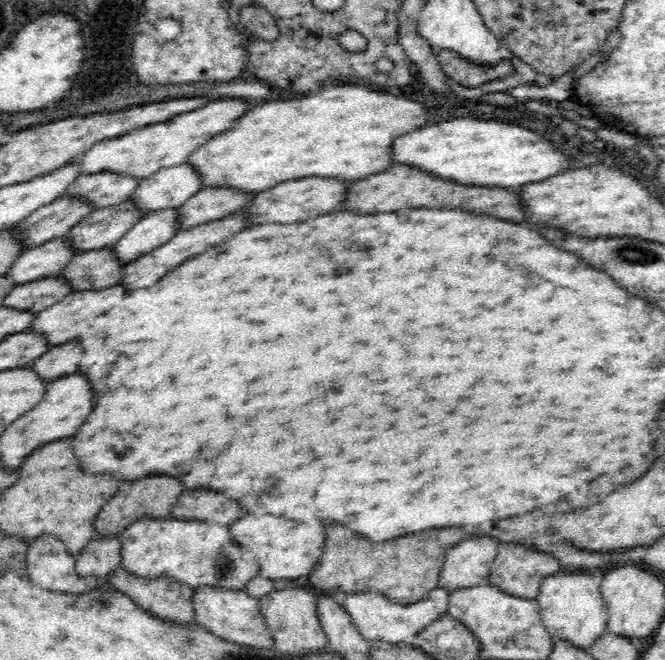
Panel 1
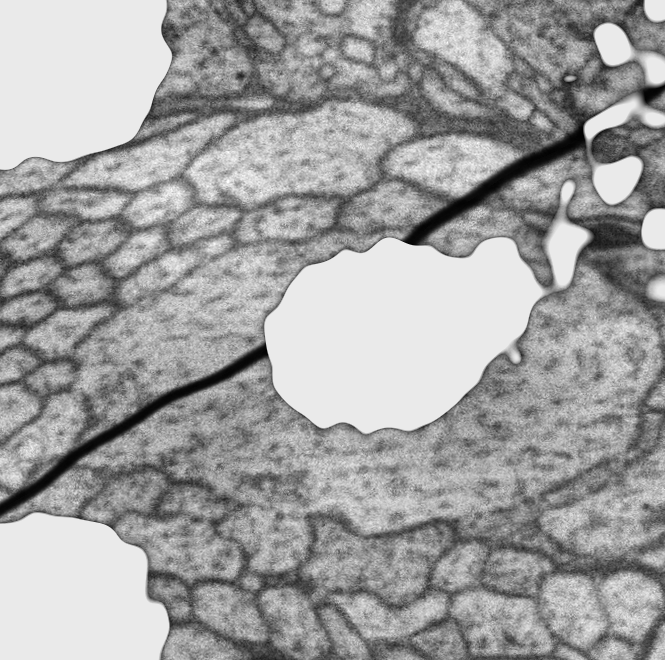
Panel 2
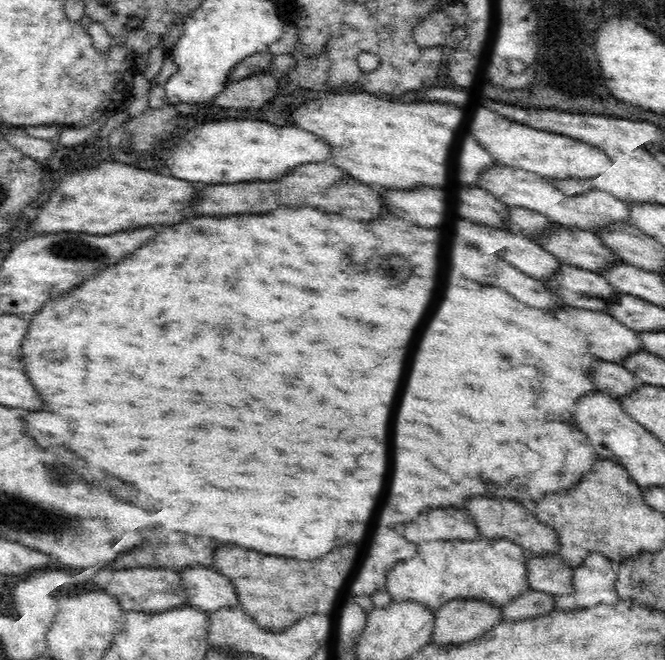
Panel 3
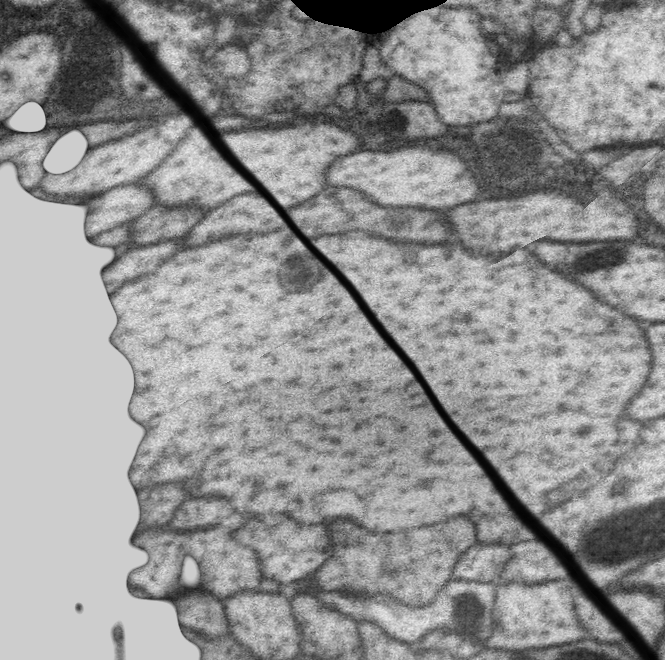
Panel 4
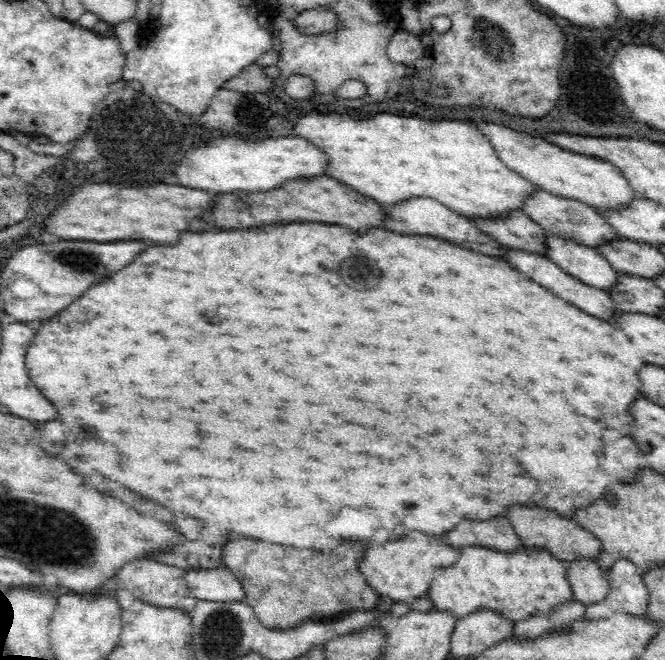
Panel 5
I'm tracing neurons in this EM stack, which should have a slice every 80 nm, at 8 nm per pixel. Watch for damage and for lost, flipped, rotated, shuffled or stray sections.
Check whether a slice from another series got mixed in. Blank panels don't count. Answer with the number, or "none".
none

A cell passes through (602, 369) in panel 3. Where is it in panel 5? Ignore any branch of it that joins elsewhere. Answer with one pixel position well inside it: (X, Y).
(660, 387)

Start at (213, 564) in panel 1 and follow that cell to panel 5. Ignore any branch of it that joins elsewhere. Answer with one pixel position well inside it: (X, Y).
(523, 583)

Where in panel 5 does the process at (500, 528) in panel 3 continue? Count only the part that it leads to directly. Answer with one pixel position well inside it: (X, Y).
(563, 539)

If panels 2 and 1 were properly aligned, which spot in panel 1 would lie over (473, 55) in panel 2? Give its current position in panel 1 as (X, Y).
(469, 49)

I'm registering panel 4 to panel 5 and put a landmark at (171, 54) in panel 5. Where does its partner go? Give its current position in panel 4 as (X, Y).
(474, 67)

